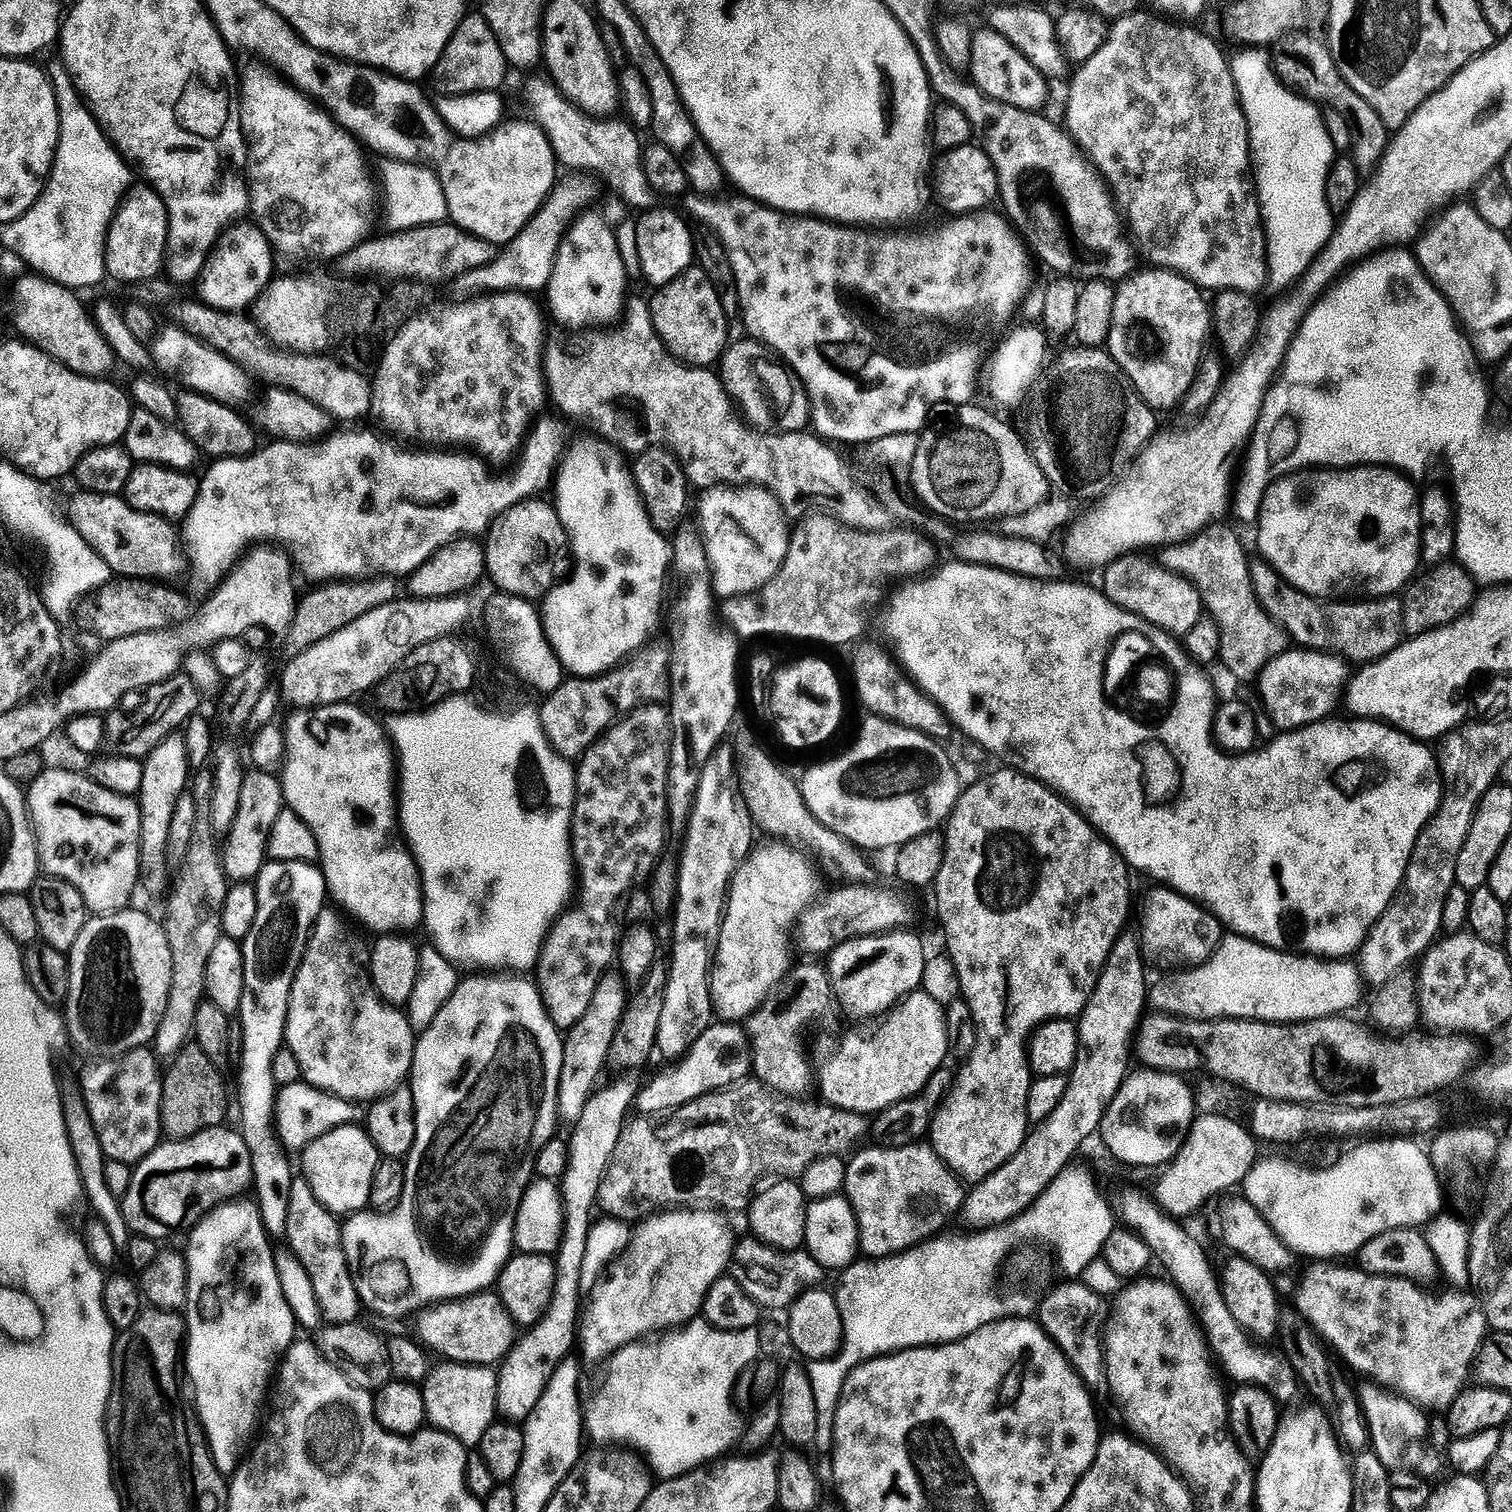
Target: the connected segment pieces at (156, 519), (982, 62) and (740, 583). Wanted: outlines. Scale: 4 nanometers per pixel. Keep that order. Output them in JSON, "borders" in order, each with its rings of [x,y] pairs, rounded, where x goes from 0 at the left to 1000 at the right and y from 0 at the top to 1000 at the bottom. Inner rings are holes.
{"borders":[[[[50,324],[45,331],[44,344],[73,374],[79,382],[96,382],[111,378],[116,373],[118,352],[107,341],[89,337],[81,327],[68,328]]],[[[655,20],[646,21],[643,24],[642,53],[654,65],[661,69],[681,73],[690,72],[694,54],[663,22]]],[[[477,321],[469,323],[463,332],[463,347],[464,356],[471,373],[470,386],[479,394],[493,395],[502,391],[513,381],[521,366],[522,347],[519,342],[519,334],[514,327],[505,321]]]]}

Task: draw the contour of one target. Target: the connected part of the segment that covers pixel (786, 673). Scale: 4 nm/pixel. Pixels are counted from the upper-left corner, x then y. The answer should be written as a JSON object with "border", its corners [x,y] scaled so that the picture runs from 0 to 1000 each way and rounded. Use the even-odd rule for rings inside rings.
{"border":[[[526,437],[519,442],[514,441],[509,456],[509,471],[516,477],[513,481],[521,495],[542,495],[556,481],[558,476],[558,458],[553,444],[545,437]]]}

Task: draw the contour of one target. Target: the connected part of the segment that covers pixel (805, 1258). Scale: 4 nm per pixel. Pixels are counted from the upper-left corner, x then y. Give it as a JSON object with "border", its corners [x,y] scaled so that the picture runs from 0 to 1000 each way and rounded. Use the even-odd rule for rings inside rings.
{"border":[[[493,817],[493,819],[491,819],[490,821],[487,822],[485,832],[487,835],[493,835],[493,839],[496,841],[497,845],[491,845],[490,849],[501,862],[507,866],[508,865],[522,866],[525,861],[525,857],[543,851],[544,850],[543,849],[548,845],[547,840],[533,827],[517,829],[503,823],[498,817]]]}

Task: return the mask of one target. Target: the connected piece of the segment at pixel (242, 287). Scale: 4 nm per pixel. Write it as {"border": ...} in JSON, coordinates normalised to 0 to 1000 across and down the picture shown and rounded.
{"border":[[[156,147],[148,151],[143,160],[143,163],[138,169],[138,173],[132,179],[131,186],[132,198],[134,200],[138,201],[140,204],[154,208],[161,205],[159,204],[166,204],[181,185],[180,180],[181,167],[179,160],[175,156],[174,152],[170,151],[169,147],[161,147]]]}

